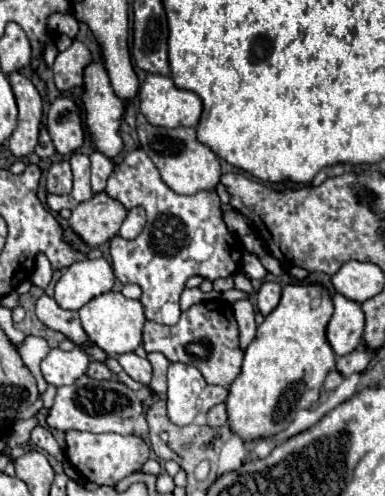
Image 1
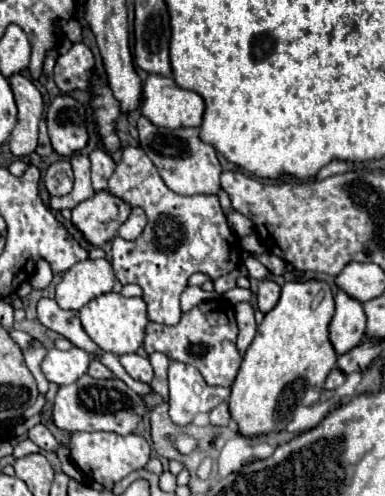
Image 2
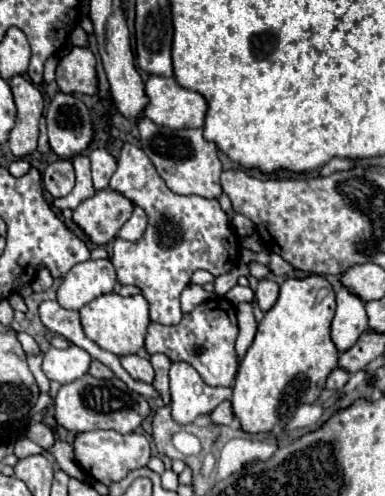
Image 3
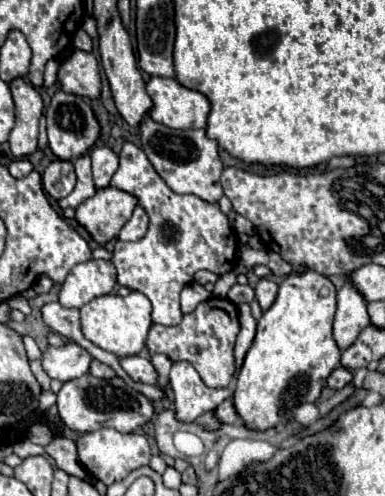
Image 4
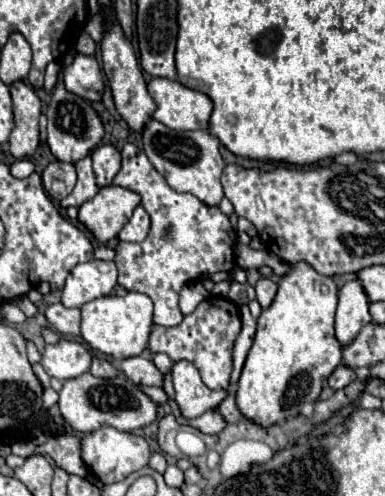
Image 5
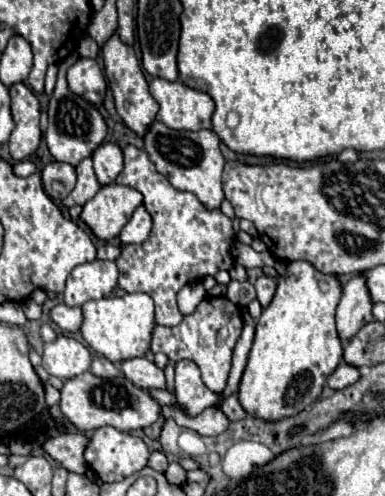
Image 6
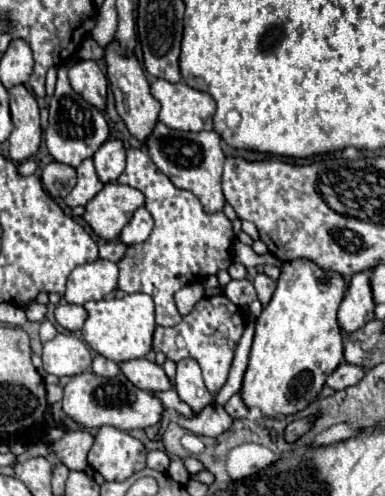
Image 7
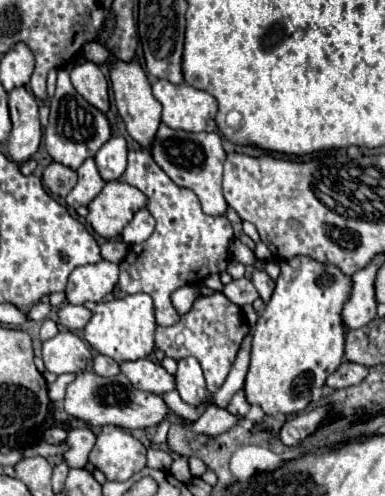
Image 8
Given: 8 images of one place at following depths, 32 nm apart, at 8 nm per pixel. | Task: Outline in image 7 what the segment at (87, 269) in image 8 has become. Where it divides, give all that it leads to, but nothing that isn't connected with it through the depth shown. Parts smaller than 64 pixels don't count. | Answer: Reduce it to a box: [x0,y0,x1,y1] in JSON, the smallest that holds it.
[64,260,118,304]

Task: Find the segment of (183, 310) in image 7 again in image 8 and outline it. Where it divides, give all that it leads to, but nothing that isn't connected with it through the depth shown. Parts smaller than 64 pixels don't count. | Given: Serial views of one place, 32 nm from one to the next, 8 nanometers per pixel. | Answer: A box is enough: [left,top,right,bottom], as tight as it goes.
[172,284,200,314]

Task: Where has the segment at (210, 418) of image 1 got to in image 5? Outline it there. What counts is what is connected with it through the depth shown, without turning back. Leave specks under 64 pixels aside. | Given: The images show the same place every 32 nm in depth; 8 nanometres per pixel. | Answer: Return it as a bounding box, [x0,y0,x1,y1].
[218,394,244,424]

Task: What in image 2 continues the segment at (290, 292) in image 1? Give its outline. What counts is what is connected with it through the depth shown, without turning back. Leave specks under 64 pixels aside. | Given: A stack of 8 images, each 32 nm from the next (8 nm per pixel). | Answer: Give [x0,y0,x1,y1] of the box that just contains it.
[228,282,336,438]

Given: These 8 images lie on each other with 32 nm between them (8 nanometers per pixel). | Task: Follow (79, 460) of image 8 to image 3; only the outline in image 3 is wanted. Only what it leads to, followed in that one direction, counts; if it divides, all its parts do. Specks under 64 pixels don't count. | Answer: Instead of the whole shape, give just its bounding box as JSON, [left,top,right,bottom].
[50,442,86,480]

